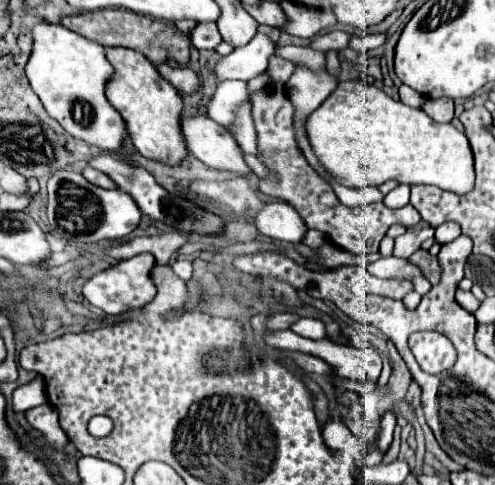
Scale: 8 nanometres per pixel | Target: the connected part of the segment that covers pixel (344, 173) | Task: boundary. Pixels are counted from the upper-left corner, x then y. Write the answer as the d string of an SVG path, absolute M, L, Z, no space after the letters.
M339 82L335 92L307 118L311 148L321 166L343 186L371 188L387 180L433 184L451 192L469 192L475 182L467 136L453 124L439 124L421 108L405 106L383 90L361 82Z

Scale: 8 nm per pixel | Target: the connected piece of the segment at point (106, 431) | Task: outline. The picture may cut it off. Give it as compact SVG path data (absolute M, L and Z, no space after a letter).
M98 415L93 418L88 423L89 432L96 437L105 437L110 434L113 429L112 420L103 415Z

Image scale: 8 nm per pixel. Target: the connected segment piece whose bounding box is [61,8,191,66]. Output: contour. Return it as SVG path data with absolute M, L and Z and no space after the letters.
M107 8L107 10L97 10L97 12L83 12L83 14L75 14L75 16L63 16L61 22L69 30L73 30L73 32L89 38L89 40L95 40L101 46L133 48L133 50L145 54L153 64L173 60L179 66L185 66L189 62L191 36L177 30L175 26L169 26L161 20L153 20L149 16L127 12L123 8Z

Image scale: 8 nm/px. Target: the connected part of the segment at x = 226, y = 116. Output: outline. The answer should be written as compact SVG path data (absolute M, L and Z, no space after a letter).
M223 80L217 84L217 92L209 104L209 118L231 128L235 110L247 100L247 84L241 80Z

